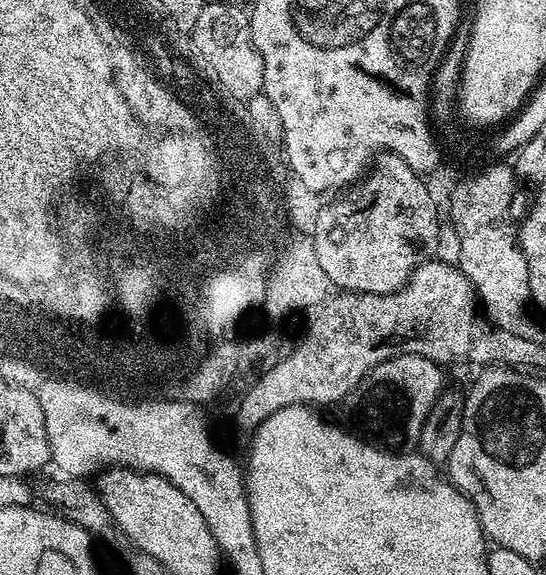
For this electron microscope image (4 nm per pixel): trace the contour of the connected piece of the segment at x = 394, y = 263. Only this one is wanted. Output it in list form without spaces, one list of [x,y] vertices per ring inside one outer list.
[[[389,152],[379,153],[373,159],[368,173],[357,183],[358,191],[355,194],[347,193],[341,202],[321,214],[318,229],[322,229],[323,233],[317,241],[318,254],[339,291],[385,294],[387,290],[395,289],[409,278],[411,270],[421,262],[420,250],[437,239],[440,225],[438,206],[434,203],[429,188],[422,183],[425,182],[423,175],[406,169],[404,159]]]

